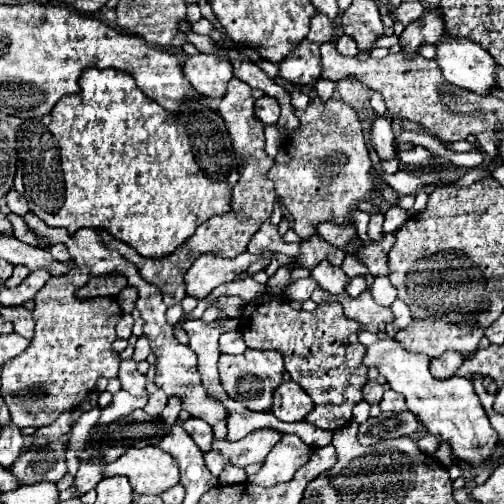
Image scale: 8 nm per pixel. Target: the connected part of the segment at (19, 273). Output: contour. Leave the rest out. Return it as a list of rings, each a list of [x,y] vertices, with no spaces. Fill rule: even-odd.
[[[18,264],[18,266],[14,266],[14,274],[12,274],[12,278],[10,278],[4,286],[6,286],[6,288],[14,288],[14,286],[18,286],[28,274],[30,274],[30,270],[24,268],[22,264]]]

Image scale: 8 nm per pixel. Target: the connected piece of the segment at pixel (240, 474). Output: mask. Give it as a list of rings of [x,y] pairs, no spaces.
[[[226,463],[225,470],[218,477],[218,483],[224,485],[235,485],[246,482],[248,476],[243,468]]]

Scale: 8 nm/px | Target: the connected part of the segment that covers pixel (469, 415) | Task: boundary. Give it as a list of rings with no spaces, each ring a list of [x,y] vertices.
[[[360,332],[360,342],[368,348],[364,356],[364,364],[370,368],[376,366],[380,374],[388,380],[390,388],[404,394],[406,408],[416,414],[416,418],[424,424],[428,434],[438,436],[438,442],[448,442],[454,450],[456,460],[466,462],[470,466],[478,466],[486,462],[498,442],[498,432],[490,426],[490,420],[480,404],[480,398],[474,392],[474,384],[468,378],[434,378],[428,370],[428,356],[408,352],[394,338],[378,338],[372,332]]]

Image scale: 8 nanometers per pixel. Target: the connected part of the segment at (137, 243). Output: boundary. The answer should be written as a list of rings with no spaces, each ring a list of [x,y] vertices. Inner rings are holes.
[[[88,68],[82,74],[80,94],[70,94],[70,96],[60,98],[58,104],[54,106],[54,110],[48,116],[36,120],[32,128],[28,128],[28,130],[18,128],[18,166],[16,168],[18,168],[18,172],[14,178],[14,188],[28,200],[30,212],[34,212],[38,218],[42,218],[48,226],[66,228],[70,236],[74,236],[74,232],[78,228],[100,228],[100,230],[110,232],[112,238],[132,246],[140,256],[146,256],[146,258],[164,258],[164,256],[172,254],[208,218],[218,216],[218,214],[228,214],[232,210],[230,208],[232,188],[238,182],[238,154],[232,148],[226,124],[218,112],[210,112],[210,110],[200,112],[198,110],[198,112],[188,112],[188,114],[186,112],[172,114],[172,112],[164,110],[160,104],[156,104],[154,100],[150,100],[136,86],[132,76],[118,72],[118,70],[98,70],[98,68]]]

